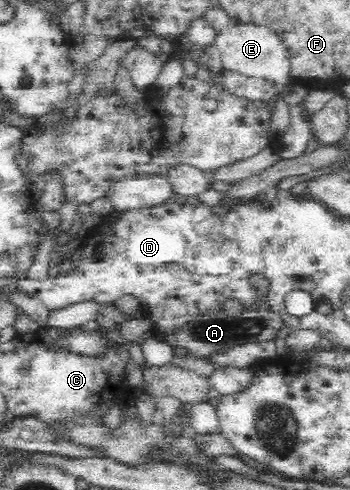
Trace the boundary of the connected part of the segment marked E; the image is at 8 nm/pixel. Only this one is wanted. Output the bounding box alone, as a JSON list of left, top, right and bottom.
[215,23,291,86]

